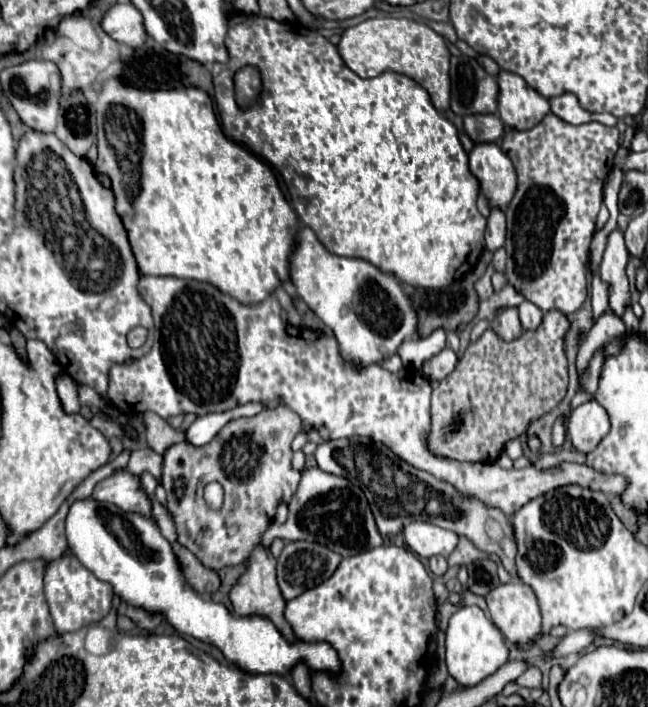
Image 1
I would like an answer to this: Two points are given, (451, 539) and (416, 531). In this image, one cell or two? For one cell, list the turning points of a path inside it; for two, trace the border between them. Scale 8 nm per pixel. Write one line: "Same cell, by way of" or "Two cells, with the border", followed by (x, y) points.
Same cell, by way of (434, 540)

